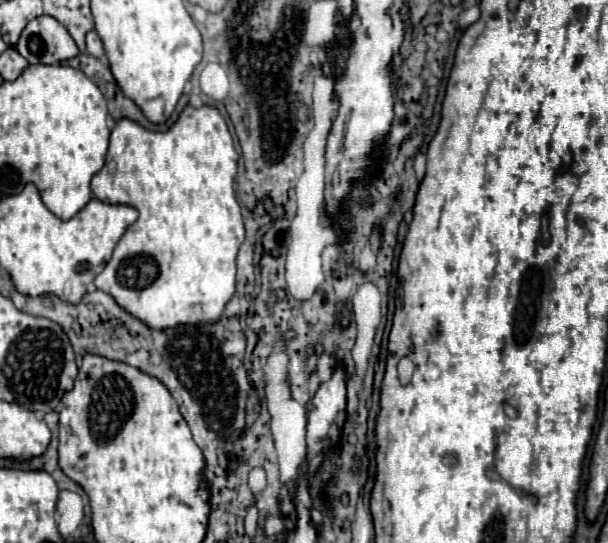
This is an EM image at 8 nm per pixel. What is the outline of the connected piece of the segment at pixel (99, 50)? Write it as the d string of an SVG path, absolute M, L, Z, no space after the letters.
M90 31L90 33L86 35L86 45L88 45L88 53L90 53L90 55L94 55L94 57L98 57L98 59L104 55L104 45L102 45L102 39L98 37L96 31Z

